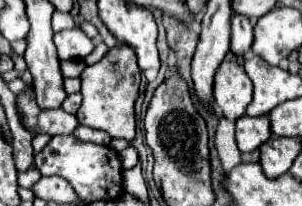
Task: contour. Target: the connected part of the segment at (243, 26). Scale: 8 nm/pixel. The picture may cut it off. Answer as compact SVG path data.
M247 16L231 18L231 54L243 56L253 44L253 22Z

